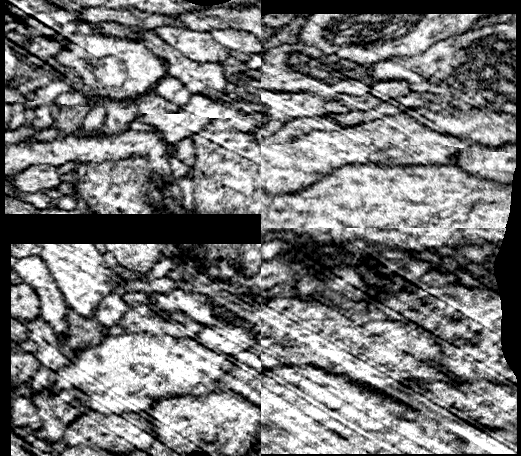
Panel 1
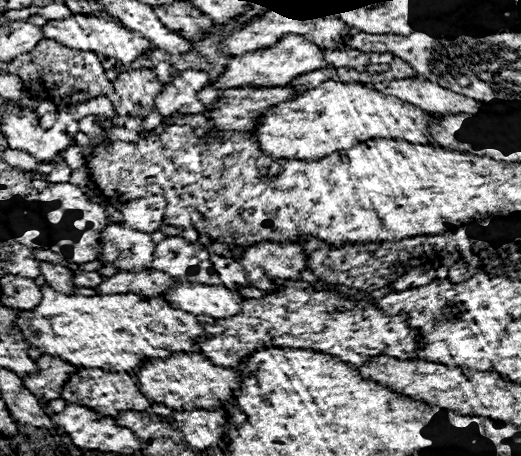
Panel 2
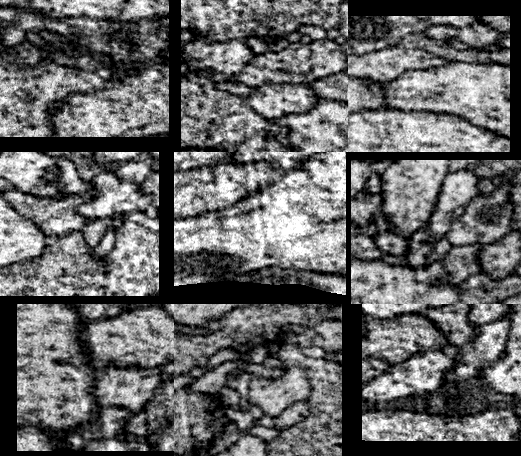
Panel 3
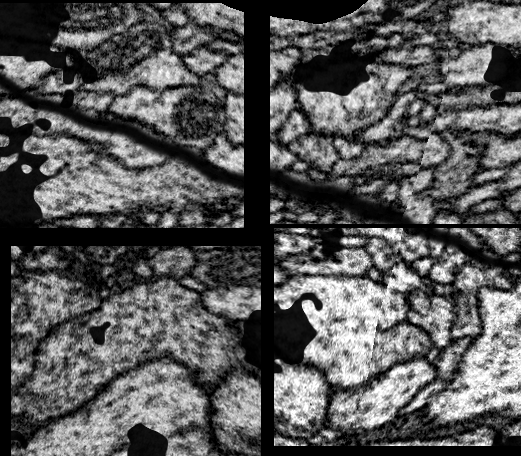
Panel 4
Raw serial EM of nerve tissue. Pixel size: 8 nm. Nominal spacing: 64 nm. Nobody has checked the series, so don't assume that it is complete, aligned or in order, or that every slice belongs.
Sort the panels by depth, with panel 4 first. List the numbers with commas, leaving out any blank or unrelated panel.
4, 1, 3, 2

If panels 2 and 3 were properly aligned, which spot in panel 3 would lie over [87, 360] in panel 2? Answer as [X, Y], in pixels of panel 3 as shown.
[421, 305]

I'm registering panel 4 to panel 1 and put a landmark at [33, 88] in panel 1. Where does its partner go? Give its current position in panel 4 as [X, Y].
[454, 47]

